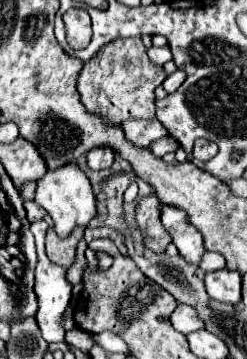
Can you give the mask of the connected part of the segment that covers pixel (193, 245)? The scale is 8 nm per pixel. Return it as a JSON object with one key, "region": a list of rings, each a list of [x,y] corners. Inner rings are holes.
{"region":[[[168,210],[164,212],[162,220],[166,220],[166,230],[172,236],[172,242],[176,244],[178,252],[192,264],[200,264],[202,254],[206,252],[202,234],[188,222],[184,212]]]}

